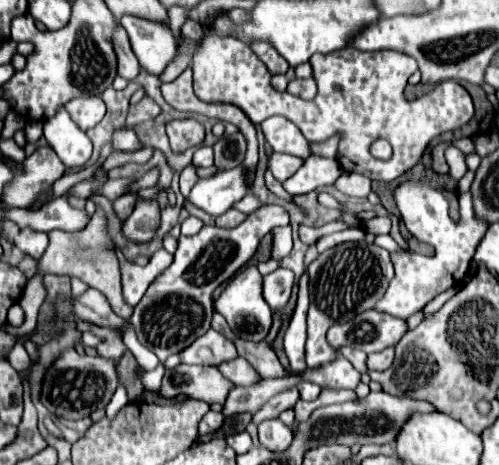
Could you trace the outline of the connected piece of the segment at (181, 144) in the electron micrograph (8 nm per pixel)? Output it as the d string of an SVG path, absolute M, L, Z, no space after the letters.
M194 119L170 121L166 125L166 133L170 137L170 145L174 151L184 151L192 145L200 145L204 141L204 127Z

